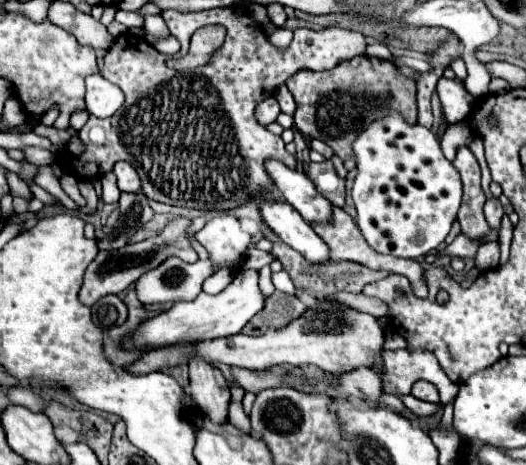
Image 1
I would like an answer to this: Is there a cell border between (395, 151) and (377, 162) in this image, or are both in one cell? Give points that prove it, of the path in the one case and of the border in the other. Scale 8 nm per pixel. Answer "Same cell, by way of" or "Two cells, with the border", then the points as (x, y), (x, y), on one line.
Same cell, by way of (386, 158)

